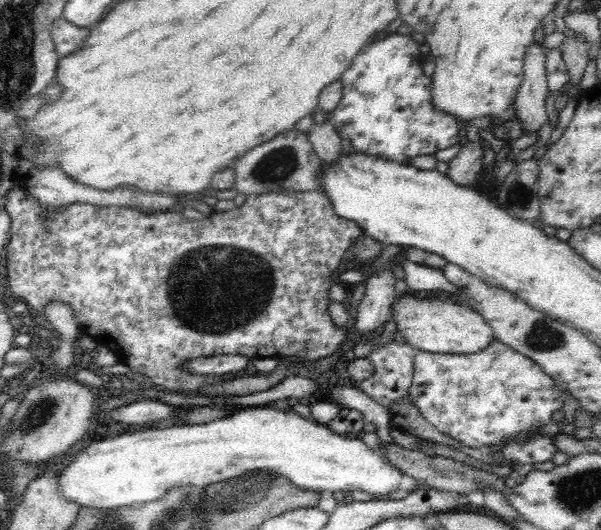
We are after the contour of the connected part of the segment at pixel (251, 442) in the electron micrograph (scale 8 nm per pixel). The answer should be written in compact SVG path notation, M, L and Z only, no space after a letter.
M269 404L242 408L236 413L229 413L227 417L202 424L140 430L117 435L112 439L106 436L94 440L63 469L59 493L82 507L104 511L134 503L156 501L156 497L162 497L170 487L176 485L192 484L207 487L256 471L272 472L274 475L287 478L300 488L316 491L325 496L334 491L343 491L347 494L351 491L364 491L382 497L399 491L404 475L386 457L382 457L377 449L369 449L359 437L341 436L326 426L302 418L290 410L278 410Z

